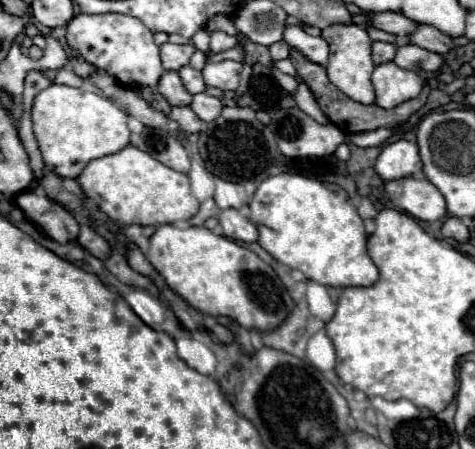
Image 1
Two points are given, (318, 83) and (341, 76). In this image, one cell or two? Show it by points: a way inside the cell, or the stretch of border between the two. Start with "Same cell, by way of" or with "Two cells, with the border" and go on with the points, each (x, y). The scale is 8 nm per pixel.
Two cells, with the border (326, 66), (329, 81), (336, 85), (347, 97), (357, 101), (357, 103), (363, 103), (363, 105), (375, 104)

